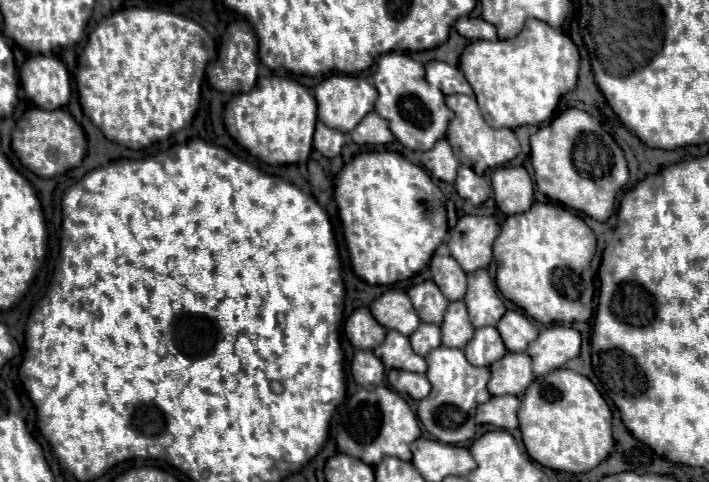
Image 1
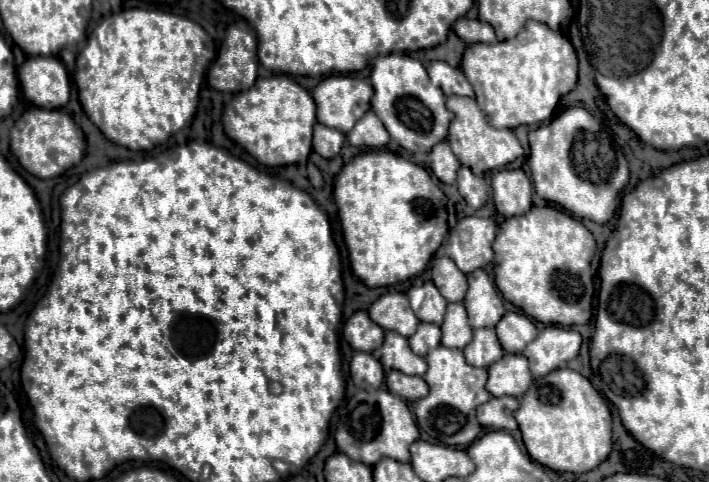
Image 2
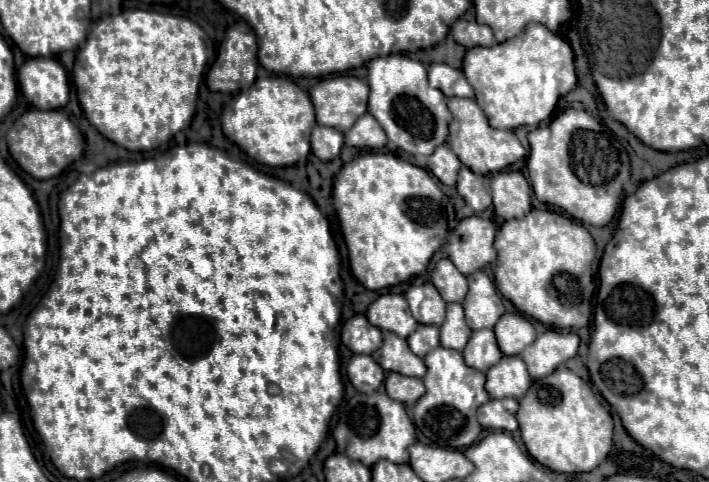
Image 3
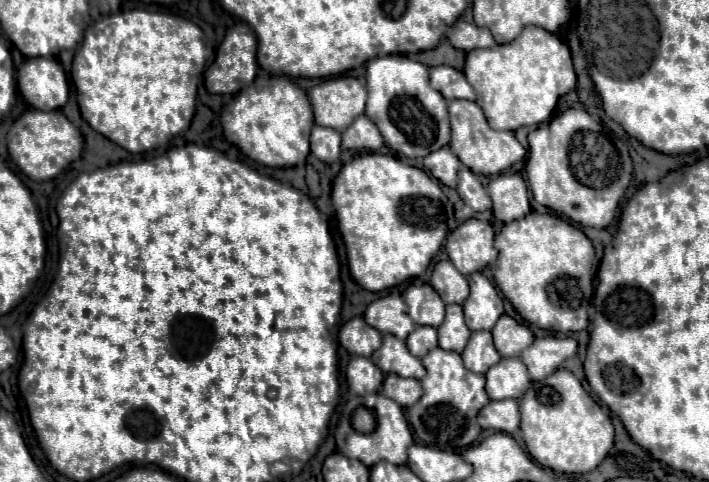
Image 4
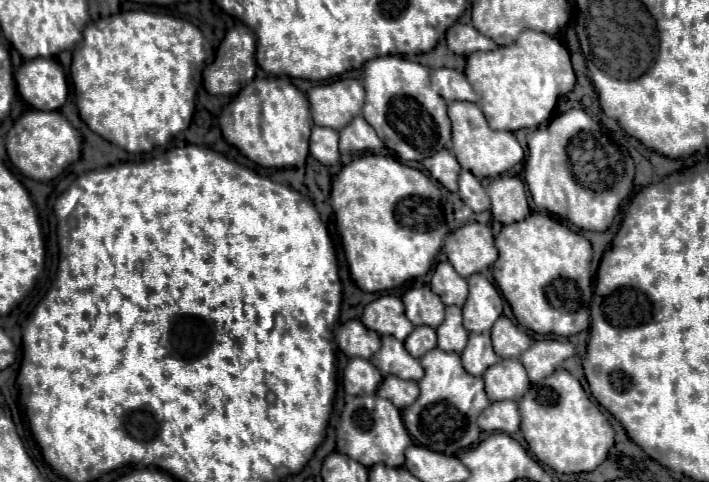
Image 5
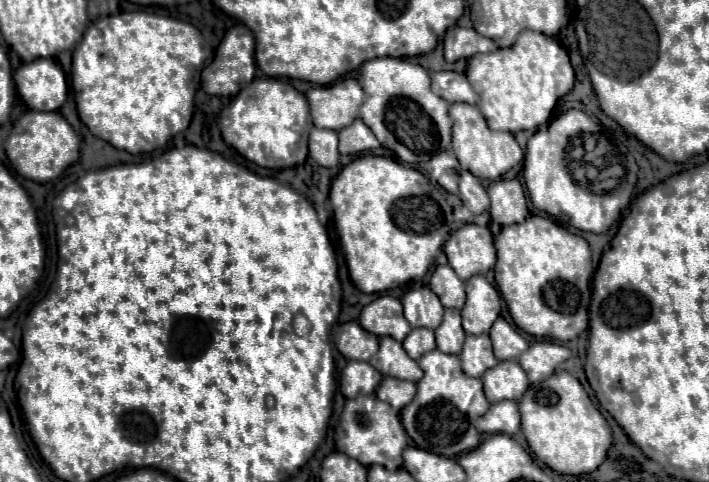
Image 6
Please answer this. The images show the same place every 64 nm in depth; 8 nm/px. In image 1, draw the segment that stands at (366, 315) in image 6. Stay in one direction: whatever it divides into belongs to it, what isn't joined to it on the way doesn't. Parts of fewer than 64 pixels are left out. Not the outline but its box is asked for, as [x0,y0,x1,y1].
[370,290,420,336]

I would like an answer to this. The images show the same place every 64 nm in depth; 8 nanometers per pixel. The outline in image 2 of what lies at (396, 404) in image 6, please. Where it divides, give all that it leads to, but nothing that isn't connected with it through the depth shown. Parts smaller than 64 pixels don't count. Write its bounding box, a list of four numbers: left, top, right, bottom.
[386,370,428,402]

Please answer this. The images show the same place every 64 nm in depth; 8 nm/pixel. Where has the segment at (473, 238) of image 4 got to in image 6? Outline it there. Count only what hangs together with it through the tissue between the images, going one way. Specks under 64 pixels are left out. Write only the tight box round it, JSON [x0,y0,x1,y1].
[444,224,496,280]

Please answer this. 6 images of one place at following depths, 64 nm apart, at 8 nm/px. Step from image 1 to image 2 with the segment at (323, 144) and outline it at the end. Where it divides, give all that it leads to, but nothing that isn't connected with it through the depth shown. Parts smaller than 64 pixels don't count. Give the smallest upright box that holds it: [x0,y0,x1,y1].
[314,124,344,158]

